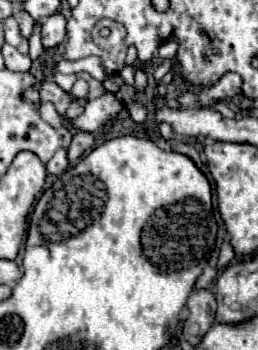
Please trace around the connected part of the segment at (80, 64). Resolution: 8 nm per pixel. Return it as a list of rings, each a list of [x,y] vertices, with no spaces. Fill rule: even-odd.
[[[85,57],[85,59],[77,59],[77,61],[61,59],[57,65],[54,65],[54,70],[60,73],[87,73],[97,81],[103,81],[107,77],[99,57]]]

